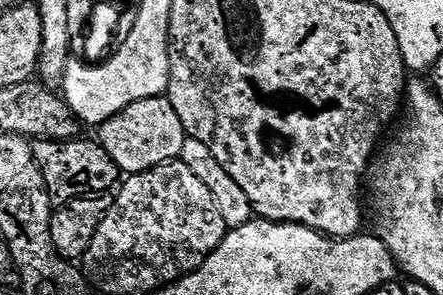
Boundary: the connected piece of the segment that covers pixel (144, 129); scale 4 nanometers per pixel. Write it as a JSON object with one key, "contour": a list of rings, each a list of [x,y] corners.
{"contour":[[[163,96],[151,97],[130,103],[118,115],[114,115],[103,125],[99,126],[98,144],[103,149],[104,154],[112,160],[112,164],[124,175],[139,175],[149,171],[156,171],[161,168],[163,161],[168,161],[176,156],[184,147],[186,134],[184,128],[180,126],[180,120],[174,115],[174,109]]]}

